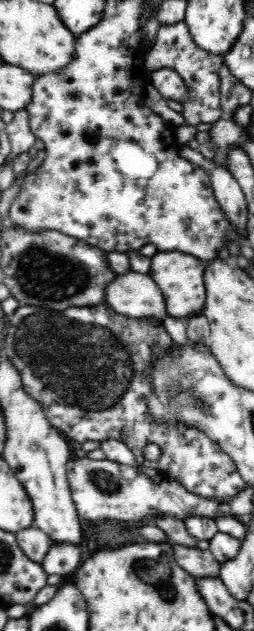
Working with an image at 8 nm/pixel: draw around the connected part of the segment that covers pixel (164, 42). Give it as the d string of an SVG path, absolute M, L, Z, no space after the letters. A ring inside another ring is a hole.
M181 21L172 25L160 24L156 42L144 58L148 84L151 81L150 75L162 68L173 69L184 78L184 83L190 93L184 100L181 111L186 126L196 127L201 122L215 123L221 117L219 71L223 66L223 56L201 50L195 44L186 23Z

